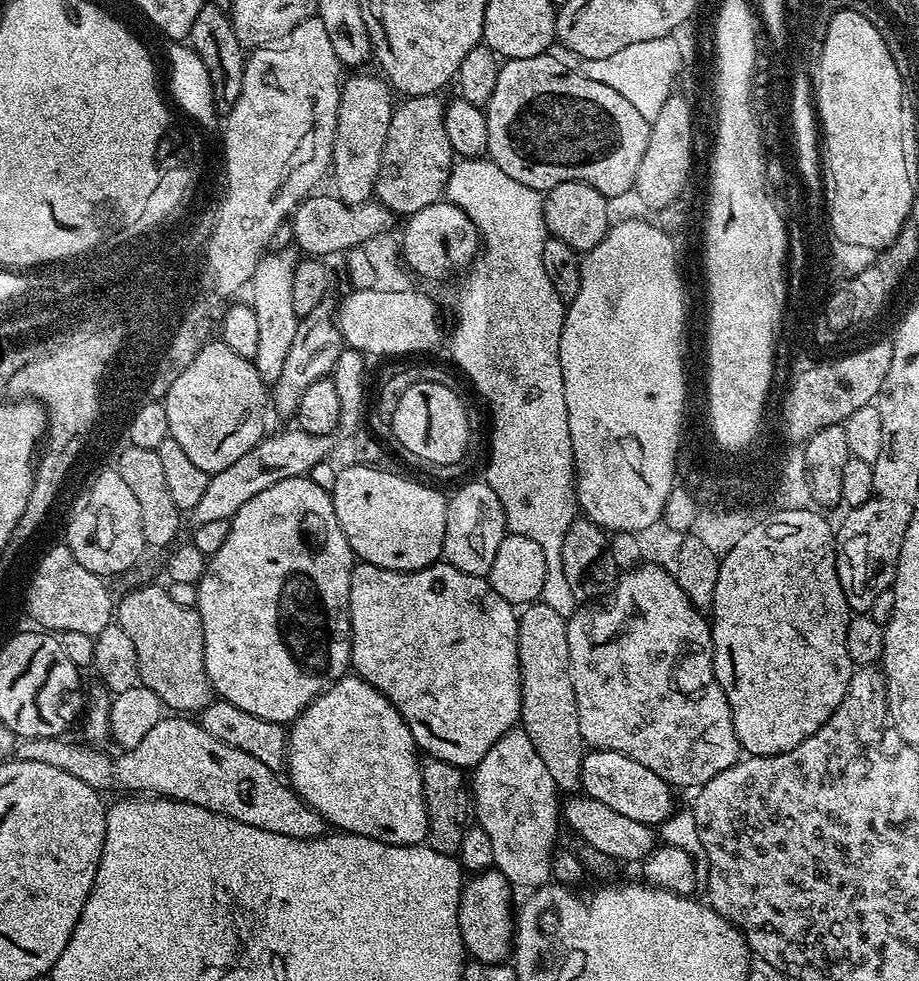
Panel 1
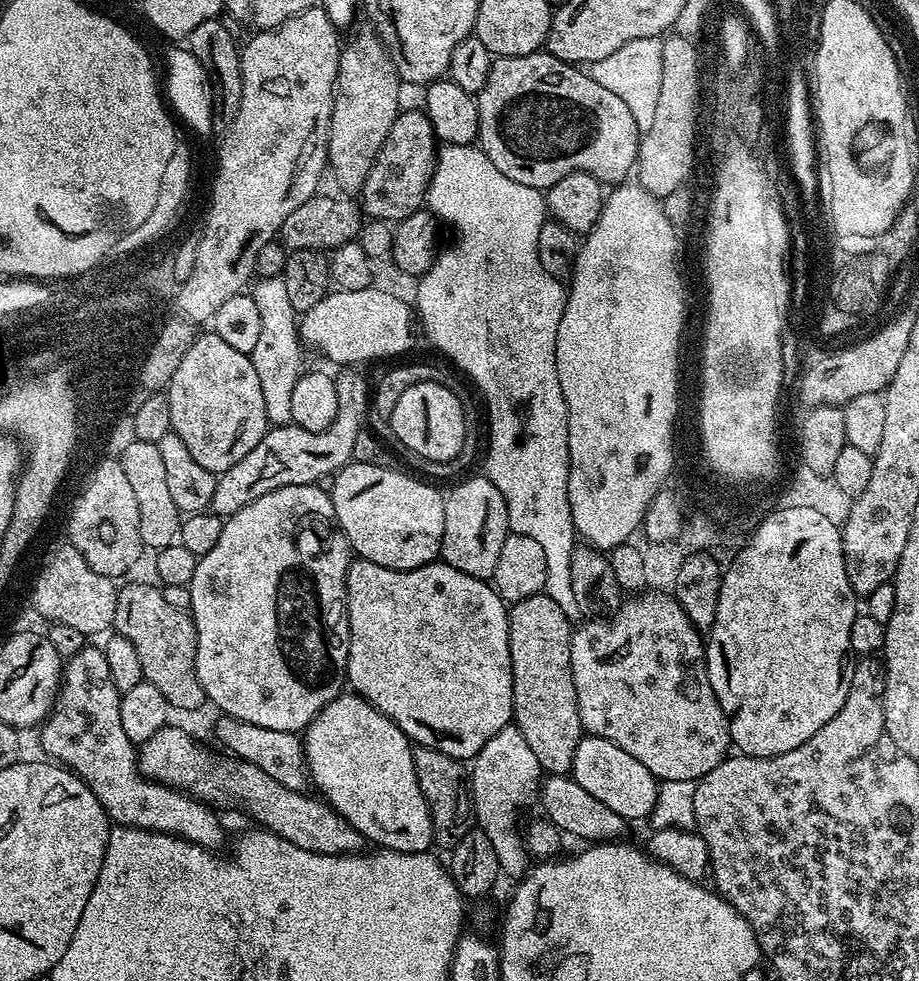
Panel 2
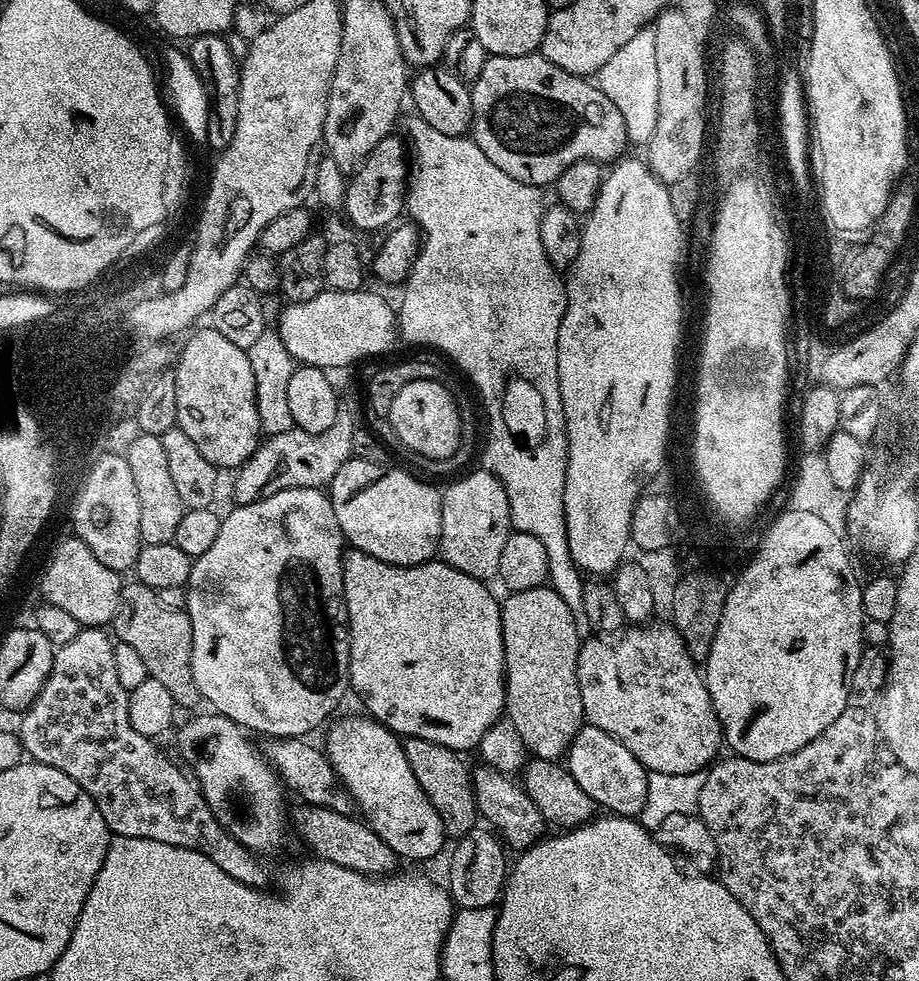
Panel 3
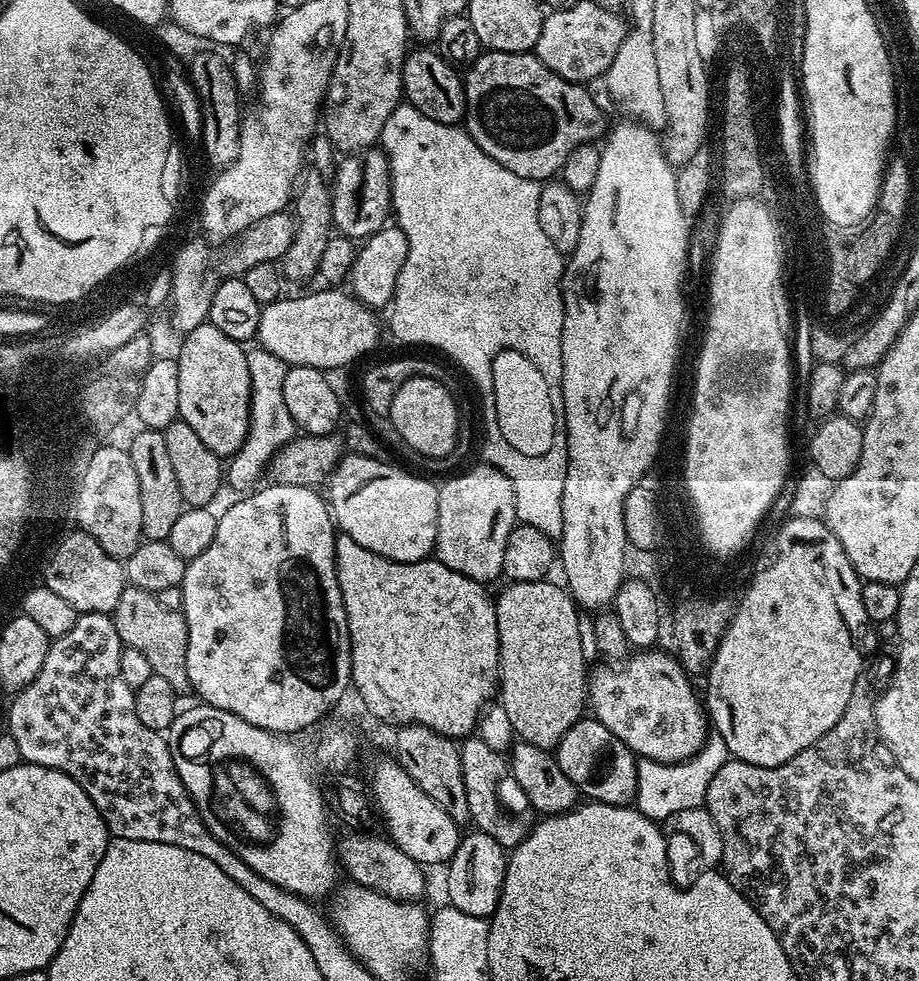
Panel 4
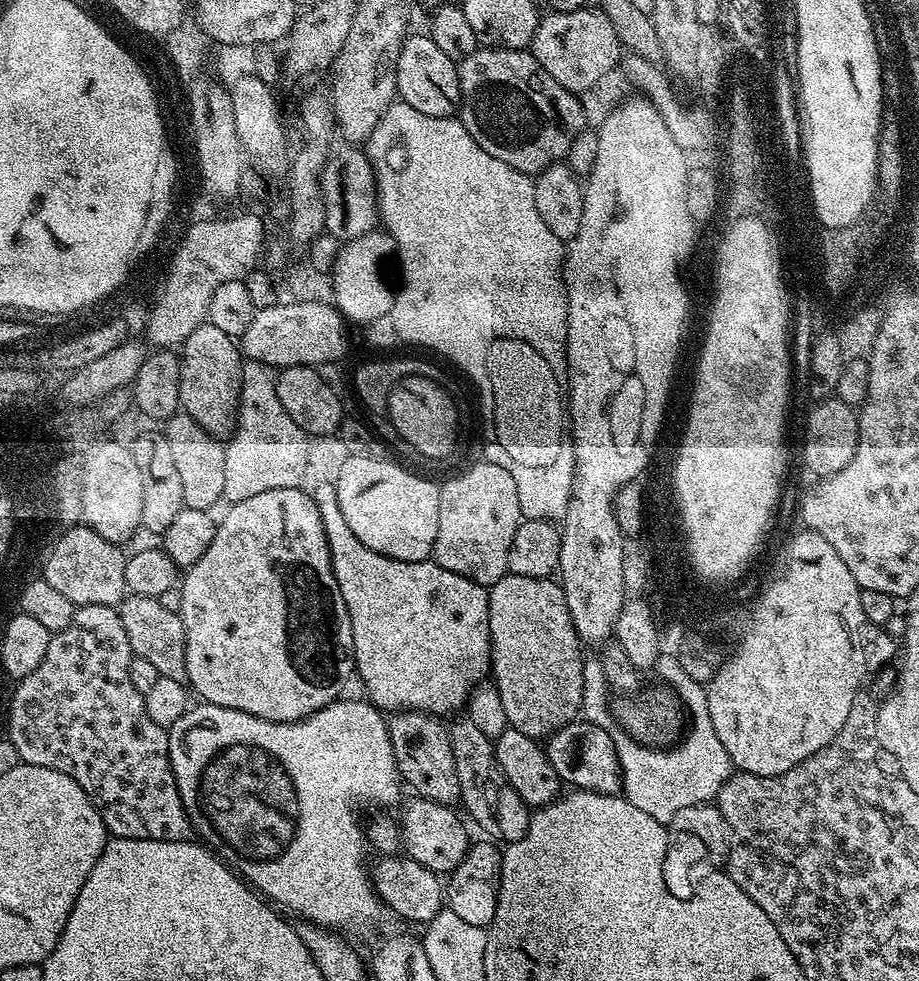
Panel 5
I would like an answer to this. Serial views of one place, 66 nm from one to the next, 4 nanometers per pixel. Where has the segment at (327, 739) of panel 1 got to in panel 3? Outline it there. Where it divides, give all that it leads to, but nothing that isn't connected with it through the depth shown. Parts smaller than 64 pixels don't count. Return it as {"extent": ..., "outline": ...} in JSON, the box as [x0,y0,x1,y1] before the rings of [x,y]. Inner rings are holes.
{"extent":[326,715,446,860],"outline":[[[367,715],[348,716],[328,732],[326,755],[359,815],[398,858],[428,860],[444,848],[446,837],[438,810],[430,806],[410,762],[406,762],[401,737]]]}

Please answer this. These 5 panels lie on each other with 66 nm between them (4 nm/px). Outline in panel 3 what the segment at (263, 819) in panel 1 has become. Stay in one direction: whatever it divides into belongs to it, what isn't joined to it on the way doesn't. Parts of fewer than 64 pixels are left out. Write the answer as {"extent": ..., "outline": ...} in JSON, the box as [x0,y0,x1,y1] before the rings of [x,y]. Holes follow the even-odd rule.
{"extent":[290,803,398,876],"outline":[[[301,803],[300,808],[292,808],[290,824],[304,839],[311,855],[317,860],[334,862],[334,866],[346,866],[346,870],[358,870],[367,876],[387,876],[397,871],[398,857],[374,830],[370,830],[363,819],[346,813],[336,813],[321,805]]]}

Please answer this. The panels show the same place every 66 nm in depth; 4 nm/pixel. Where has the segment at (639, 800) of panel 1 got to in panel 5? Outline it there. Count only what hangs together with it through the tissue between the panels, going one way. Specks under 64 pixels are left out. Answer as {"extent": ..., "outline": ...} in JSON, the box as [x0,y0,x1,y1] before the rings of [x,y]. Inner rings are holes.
{"extent":[546,722,621,796],"outline":[[[583,722],[567,724],[547,737],[546,751],[550,758],[550,766],[554,766],[565,785],[607,796],[615,796],[621,791],[618,754],[615,753],[614,744],[606,730]]]}

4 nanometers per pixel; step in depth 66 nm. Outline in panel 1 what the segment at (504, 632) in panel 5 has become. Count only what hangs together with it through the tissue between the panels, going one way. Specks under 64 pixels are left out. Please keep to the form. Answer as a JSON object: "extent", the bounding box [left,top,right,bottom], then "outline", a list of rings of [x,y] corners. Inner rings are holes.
{"extent":[518,602,586,794],"outline":[[[533,602],[518,616],[518,662],[520,663],[519,727],[534,742],[538,758],[546,765],[557,789],[572,794],[580,788],[586,745],[578,730],[578,706],[570,674],[570,650],[566,642],[565,617],[543,602]]]}

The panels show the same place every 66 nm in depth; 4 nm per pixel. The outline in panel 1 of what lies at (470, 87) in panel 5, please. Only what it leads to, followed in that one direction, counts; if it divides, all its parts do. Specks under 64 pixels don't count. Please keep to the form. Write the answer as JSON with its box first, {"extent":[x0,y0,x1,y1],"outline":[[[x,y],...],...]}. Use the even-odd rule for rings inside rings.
{"extent":[484,54,650,198],"outline":[[[553,54],[504,60],[500,64],[498,82],[494,82],[494,94],[490,94],[484,108],[487,159],[492,160],[514,182],[530,186],[547,194],[562,182],[586,182],[609,198],[624,196],[633,191],[642,154],[646,154],[646,142],[650,138],[650,121],[642,118],[618,90],[602,86],[582,75],[575,67],[567,68]]]}

